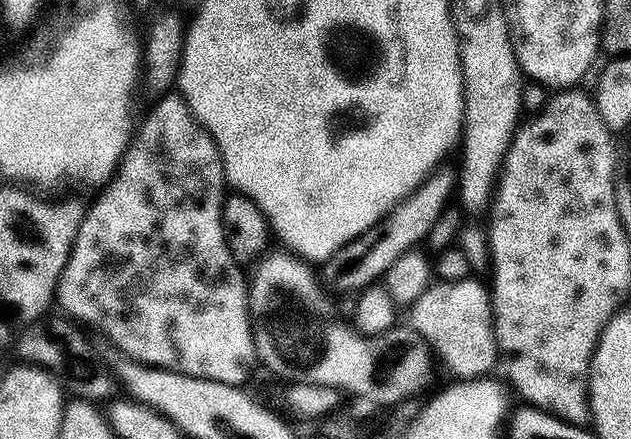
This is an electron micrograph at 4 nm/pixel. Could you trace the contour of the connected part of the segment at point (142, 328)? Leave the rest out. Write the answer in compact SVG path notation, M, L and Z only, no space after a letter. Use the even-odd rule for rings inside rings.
M169 91L157 101L160 102L149 111L148 118L145 121L143 118L139 122L132 142L128 145L128 150L124 152L124 158L120 160L116 172L108 180L108 184L99 190L100 195L96 202L87 206L82 223L78 227L78 235L74 239L74 247L70 251L70 259L66 259L66 267L56 285L56 301L65 309L63 312L69 318L85 326L93 325L98 332L105 333L124 352L121 354L125 358L141 361L143 365L152 365L156 369L169 369L198 379L243 386L248 372L252 369L252 364L255 366L258 358L256 344L252 338L252 316L248 314L246 273L240 262L234 259L234 255L230 255L230 247L226 243L222 223L226 178L220 148L216 146L212 136L200 126L200 120L194 115L194 111L190 111L186 99L180 92Z

